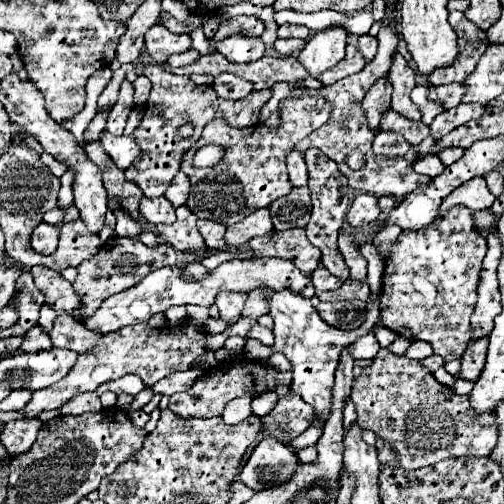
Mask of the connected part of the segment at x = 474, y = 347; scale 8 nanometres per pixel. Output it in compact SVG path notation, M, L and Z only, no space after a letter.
M482 337L480 341L470 341L470 345L462 357L462 371L460 371L462 379L476 381L476 377L484 369L486 349L488 349L488 337Z

